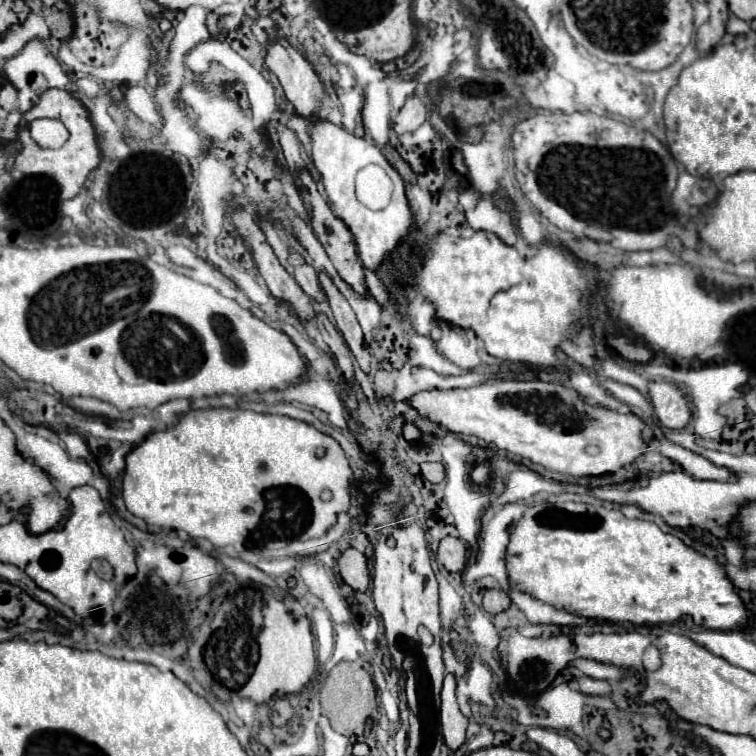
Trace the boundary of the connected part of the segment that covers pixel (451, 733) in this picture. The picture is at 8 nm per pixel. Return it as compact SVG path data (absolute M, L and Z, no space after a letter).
M447 673L441 689L441 727L445 745L451 749L451 753L455 753L465 743L465 727L467 727L467 719L461 715L457 705L455 689L457 679L453 673Z

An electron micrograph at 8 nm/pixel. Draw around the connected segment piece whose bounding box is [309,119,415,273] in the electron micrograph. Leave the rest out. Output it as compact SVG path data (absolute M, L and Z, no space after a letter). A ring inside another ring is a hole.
M315 119L313 123L309 123L309 135L313 139L313 163L315 163L317 171L321 173L321 181L327 189L331 203L335 205L335 215L341 217L345 221L345 225L349 227L349 231L353 233L363 267L377 273L379 267L397 249L397 245L403 239L407 239L415 227L415 215L413 215L413 209L409 207L409 199L405 195L405 183L403 183L401 175L393 169L393 165L385 159L381 149L377 145L373 145L371 141L357 139L357 137L349 135L345 129L329 123L327 119ZM369 163L381 165L395 185L391 203L381 211L367 209L355 197L355 185L353 185L355 175L359 169L363 169Z

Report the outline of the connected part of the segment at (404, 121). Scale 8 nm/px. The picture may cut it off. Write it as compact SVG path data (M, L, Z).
M411 95L407 99L405 107L399 111L393 129L397 135L415 131L419 125L423 125L427 121L427 117L429 117L429 109L427 109L425 101L419 95Z

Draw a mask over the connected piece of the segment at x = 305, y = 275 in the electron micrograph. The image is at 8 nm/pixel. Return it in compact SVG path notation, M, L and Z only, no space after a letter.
M289 251L289 261L291 265L295 267L295 281L299 283L299 287L311 297L315 299L317 303L325 301L325 293L319 285L319 279L317 279L317 273L313 271L311 265L305 263L305 259L301 255L297 255L295 251Z

